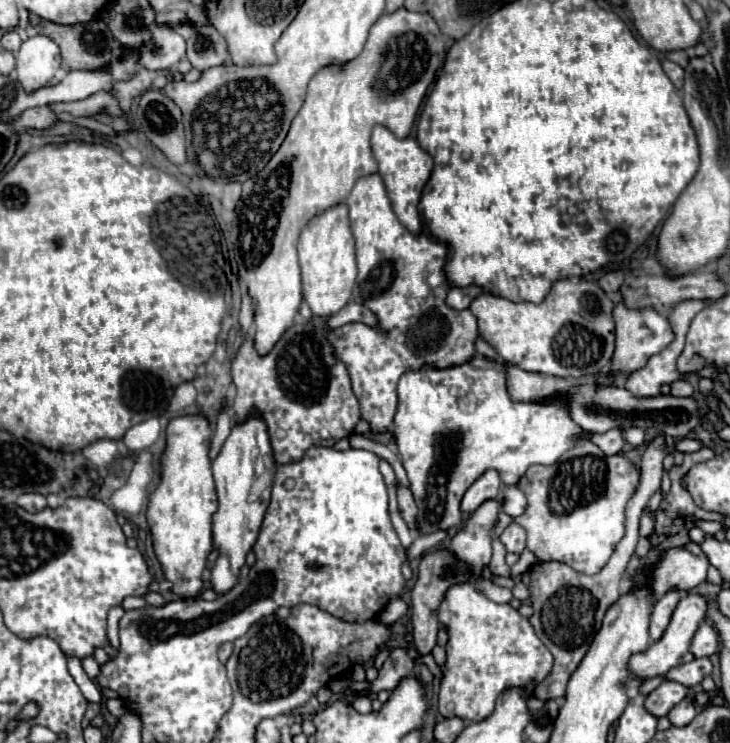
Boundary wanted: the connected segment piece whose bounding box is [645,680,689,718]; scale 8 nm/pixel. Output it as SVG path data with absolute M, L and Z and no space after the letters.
M665 680L659 688L655 688L649 696L647 696L647 702L645 702L645 708L655 714L657 718L661 716L667 716L667 712L679 704L683 698L689 696L689 688L679 684L679 682L671 682L671 680Z

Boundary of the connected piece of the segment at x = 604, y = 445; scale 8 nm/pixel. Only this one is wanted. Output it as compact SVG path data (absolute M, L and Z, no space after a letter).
M609 430L605 434L599 434L595 438L591 438L607 456L613 456L613 454L619 454L625 446L625 440L623 440L623 432L621 430Z

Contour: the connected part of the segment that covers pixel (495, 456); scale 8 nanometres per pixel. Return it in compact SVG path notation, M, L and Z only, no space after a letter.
M479 356L463 366L449 370L423 368L419 372L407 372L401 376L397 392L399 406L391 434L395 438L403 468L407 470L415 504L419 510L423 510L423 524L421 516L417 516L417 532L421 536L461 526L461 498L485 470L495 468L505 484L517 484L529 466L553 464L565 450L575 444L575 440L583 438L585 434L571 420L569 410L559 400L549 400L547 404L511 402L505 388L505 366L501 362L491 362Z

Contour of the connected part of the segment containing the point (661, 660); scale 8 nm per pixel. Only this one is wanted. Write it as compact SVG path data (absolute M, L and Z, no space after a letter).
M687 594L675 608L673 616L671 616L671 622L663 634L663 638L659 642L653 642L645 652L641 654L633 654L631 660L629 660L629 670L631 674L645 682L653 676L661 676L665 674L667 670L671 670L673 666L677 666L681 662L681 656L689 650L689 644L691 644L691 638L699 626L699 622L705 618L705 610L707 610L707 598L703 596L695 596L695 594Z

